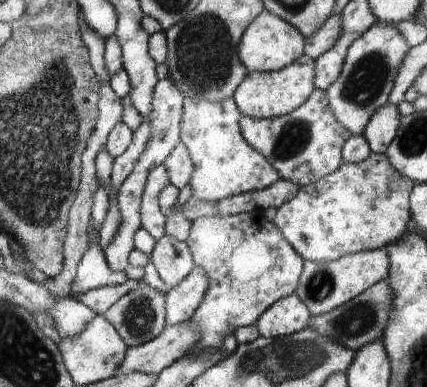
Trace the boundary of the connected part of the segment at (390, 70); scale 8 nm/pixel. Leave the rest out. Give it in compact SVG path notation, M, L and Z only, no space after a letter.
M383 21L375 23L349 48L342 74L328 89L328 98L334 114L353 136L365 133L374 113L390 102L399 68L403 67L411 48L395 24Z

